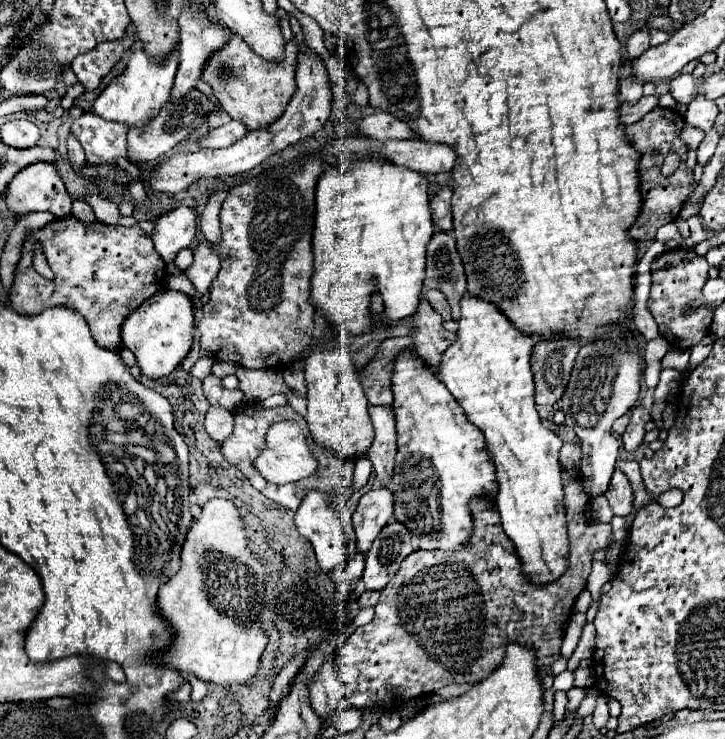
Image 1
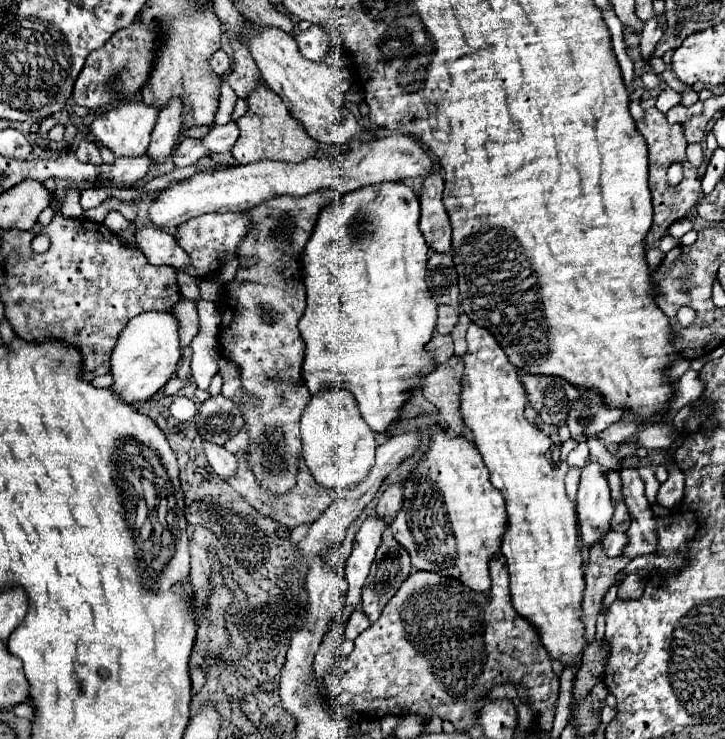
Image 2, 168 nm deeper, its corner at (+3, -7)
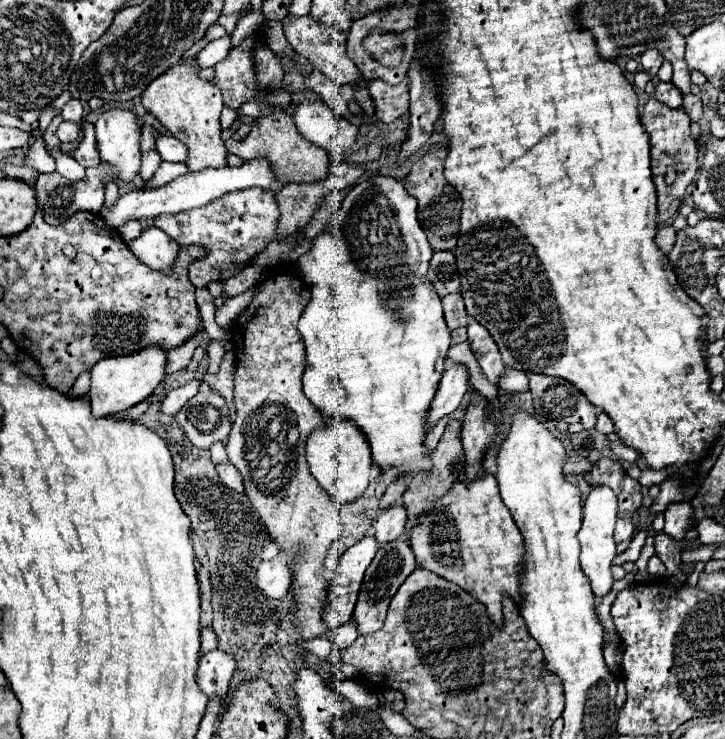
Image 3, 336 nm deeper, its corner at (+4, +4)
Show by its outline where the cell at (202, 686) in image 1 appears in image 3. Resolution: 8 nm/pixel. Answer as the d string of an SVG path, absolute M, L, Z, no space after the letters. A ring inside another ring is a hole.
M204 626L202 628L202 654L206 654L206 652L210 652L210 650L214 650L218 646L218 636L214 634L214 630L212 628L208 628L208 626Z

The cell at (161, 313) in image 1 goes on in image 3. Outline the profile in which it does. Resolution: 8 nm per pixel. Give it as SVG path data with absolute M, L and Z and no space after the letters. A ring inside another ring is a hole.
M144 348L138 354L132 356L116 356L116 358L104 358L92 368L92 386L88 392L90 410L96 418L102 416L116 416L118 412L124 412L138 402L146 400L164 378L164 366L166 366L166 352L162 348Z

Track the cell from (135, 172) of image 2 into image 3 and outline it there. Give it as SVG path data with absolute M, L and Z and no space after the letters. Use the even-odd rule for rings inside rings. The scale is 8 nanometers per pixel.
M102 164L96 168L88 168L86 170L86 178L78 180L78 182L70 182L64 176L60 176L58 172L54 174L40 174L34 190L36 190L36 200L38 200L38 208L44 214L44 220L52 226L66 222L72 214L86 210L86 212L94 212L98 214L102 204L104 204L104 180L114 180L112 172L108 172L108 168L104 168Z

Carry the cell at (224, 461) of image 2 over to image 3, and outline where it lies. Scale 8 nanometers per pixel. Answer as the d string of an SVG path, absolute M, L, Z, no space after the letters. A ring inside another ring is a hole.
M232 464L216 466L216 470L218 470L218 474L220 474L220 480L222 480L228 488L232 488L232 490L236 490L236 492L244 492L242 476L240 476L240 472L238 472Z

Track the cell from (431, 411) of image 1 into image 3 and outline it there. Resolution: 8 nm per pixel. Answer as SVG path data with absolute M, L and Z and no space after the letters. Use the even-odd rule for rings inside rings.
M486 472L472 482L464 482L460 478L452 486L452 492L436 504L436 512L420 520L420 528L412 532L410 546L420 568L458 584L474 596L474 600L486 606L494 624L500 626L504 622L504 596L510 596L518 606L522 604L518 576L524 564L524 540L500 498L498 482L492 474Z

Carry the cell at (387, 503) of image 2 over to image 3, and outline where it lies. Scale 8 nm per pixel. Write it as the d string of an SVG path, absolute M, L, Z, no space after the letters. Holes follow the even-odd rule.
M392 506L392 508L384 510L378 516L378 520L374 522L374 528L376 528L374 538L378 540L378 544L392 542L392 540L400 538L402 530L404 530L404 524L406 524L404 508L402 506Z

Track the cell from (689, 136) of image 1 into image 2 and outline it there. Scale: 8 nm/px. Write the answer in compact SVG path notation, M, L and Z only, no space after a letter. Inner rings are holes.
M695 115L689 121L683 123L683 131L685 131L685 139L687 143L701 143L701 139L705 137L705 127L707 127L709 117L707 115Z

